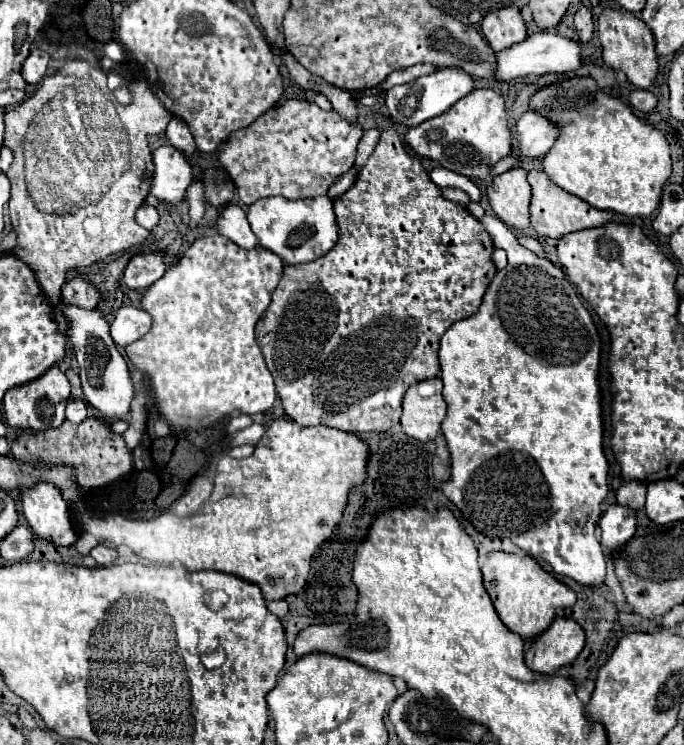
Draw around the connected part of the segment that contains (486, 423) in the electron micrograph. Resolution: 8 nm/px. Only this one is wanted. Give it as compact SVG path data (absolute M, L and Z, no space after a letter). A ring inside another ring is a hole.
M486 212L480 222L490 232L494 246L506 250L508 264L496 272L478 312L454 322L440 340L440 378L448 402L442 432L452 454L450 480L442 484L442 492L480 532L510 538L530 556L546 560L556 574L566 574L582 586L602 586L606 556L594 534L602 514L600 504L608 494L598 378L600 332L578 288L558 266L526 250L492 212Z

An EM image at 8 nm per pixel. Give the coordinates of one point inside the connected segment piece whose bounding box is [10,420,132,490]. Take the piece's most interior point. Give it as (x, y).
(100, 457)

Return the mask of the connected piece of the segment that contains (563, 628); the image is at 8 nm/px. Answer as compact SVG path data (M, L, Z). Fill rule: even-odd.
M556 616L554 622L526 646L526 666L540 674L554 674L564 664L578 658L584 648L582 626L568 616Z

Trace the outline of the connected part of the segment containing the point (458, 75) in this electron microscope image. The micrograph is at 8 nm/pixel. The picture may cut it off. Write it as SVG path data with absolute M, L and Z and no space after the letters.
M440 68L434 74L416 78L414 82L392 86L386 92L386 108L390 110L390 118L394 124L398 124L400 128L410 128L410 126L418 126L434 116L444 114L448 108L452 108L462 96L470 94L472 90L474 90L474 82L464 70Z

